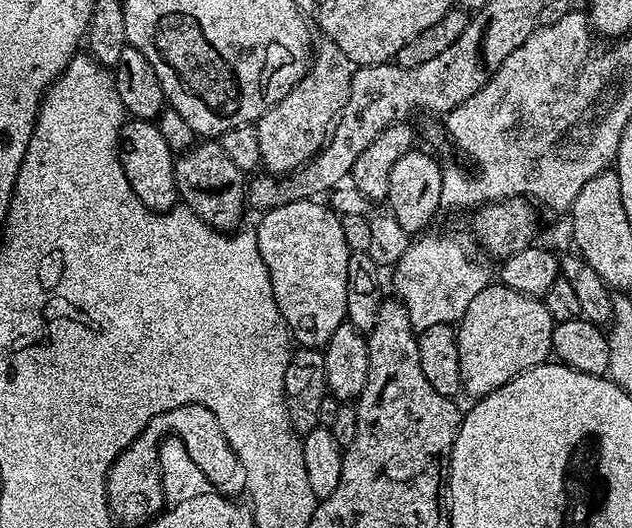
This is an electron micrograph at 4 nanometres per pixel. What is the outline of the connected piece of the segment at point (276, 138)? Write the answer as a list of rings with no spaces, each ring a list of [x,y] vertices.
[[[322,41],[319,47],[317,44],[312,55],[312,62],[307,66],[306,76],[279,103],[268,108],[256,124],[260,137],[261,166],[269,174],[282,177],[289,172],[297,171],[322,150],[344,101],[348,101],[355,70],[356,64],[348,57],[348,53],[344,53],[344,49],[340,49],[335,43],[329,41]]]

